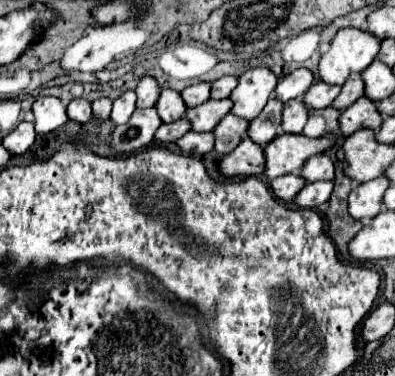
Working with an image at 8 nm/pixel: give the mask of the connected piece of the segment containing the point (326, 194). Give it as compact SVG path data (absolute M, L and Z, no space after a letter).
M320 180L320 182L310 182L308 186L304 186L304 190L300 190L300 194L296 196L296 204L300 208L320 208L322 204L326 204L330 200L334 192L334 182L332 180Z

